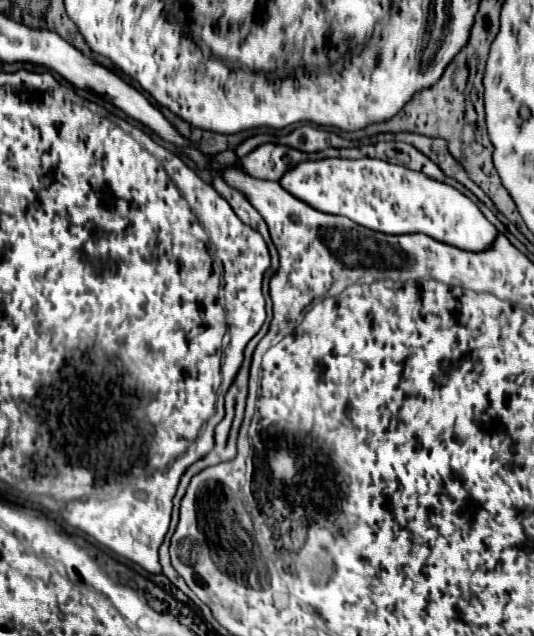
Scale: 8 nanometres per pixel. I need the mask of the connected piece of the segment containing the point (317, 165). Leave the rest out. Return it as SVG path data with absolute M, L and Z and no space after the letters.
M382 159L304 161L290 169L280 185L322 213L344 215L362 227L388 235L424 233L466 251L482 251L498 235L480 209L454 187Z

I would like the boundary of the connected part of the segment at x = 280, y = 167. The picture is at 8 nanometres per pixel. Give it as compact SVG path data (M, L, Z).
M264 143L238 159L238 165L250 177L282 177L288 171L288 147Z

